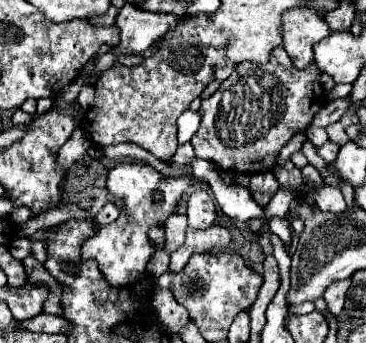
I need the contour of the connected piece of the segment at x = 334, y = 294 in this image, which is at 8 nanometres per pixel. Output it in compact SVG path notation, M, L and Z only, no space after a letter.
M342 279L342 281L336 281L336 283L332 283L326 291L324 291L324 301L326 301L326 305L328 305L328 311L332 313L332 315L340 315L340 311L342 311L342 307L344 307L344 297L346 297L346 291L348 291L348 287L350 287L350 279Z

